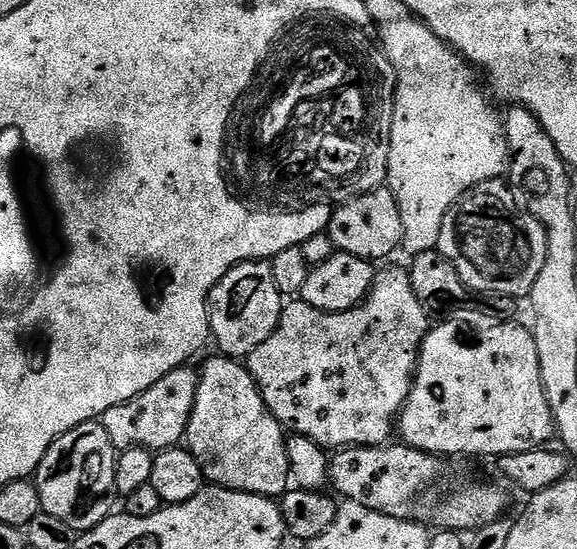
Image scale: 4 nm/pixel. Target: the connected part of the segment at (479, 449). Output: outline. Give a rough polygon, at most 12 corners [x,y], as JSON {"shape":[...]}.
{"shape":[[434,323],[410,448],[498,458],[555,429],[532,331]]}

